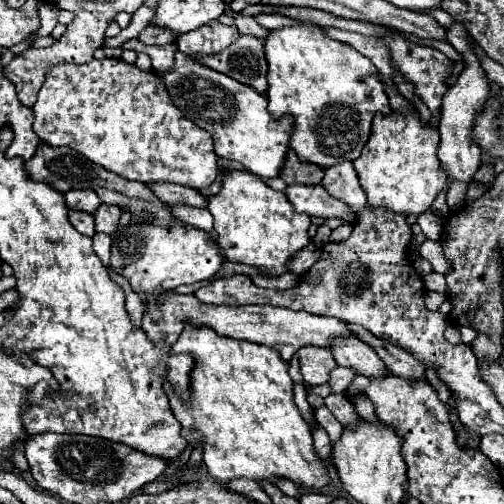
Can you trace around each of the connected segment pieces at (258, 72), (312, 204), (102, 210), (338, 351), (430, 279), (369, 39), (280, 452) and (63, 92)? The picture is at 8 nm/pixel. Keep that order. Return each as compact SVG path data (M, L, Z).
M240 34L240 38L226 50L212 56L198 56L196 62L214 68L216 72L222 72L230 78L236 78L238 82L252 86L260 94L268 90L268 62L262 38Z
M288 186L284 194L298 212L320 218L342 218L346 224L356 222L356 214L350 212L344 202L326 194L322 186Z
M102 202L100 208L94 212L94 230L112 234L118 228L118 218L120 218L120 208Z
M338 338L338 342L334 342L332 346L332 354L338 366L354 368L358 374L364 376L380 378L388 372L384 362L376 356L376 352L364 342L358 342L358 338Z
M432 272L432 274L428 274L426 278L424 278L424 282L426 282L426 288L428 290L434 290L434 292L440 292L440 294L448 294L448 290L446 290L446 280L444 280L444 274L438 274L438 272Z
M322 28L324 34L332 40L338 40L342 44L348 44L352 48L356 48L360 54L364 54L366 58L372 60L372 64L378 68L378 72L384 76L384 80L390 86L396 86L392 80L394 70L390 68L390 48L384 44L382 38L378 36L362 36L356 32L346 32L340 28Z
M186 326L184 334L178 338L178 342L172 346L174 354L180 352L192 352L196 358L196 366L190 372L190 392L192 402L184 404L180 398L174 396L172 386L166 384L166 394L172 406L172 412L176 420L182 424L182 436L192 444L192 432L202 436L204 444L204 462L208 466L210 476L230 482L234 478L248 478L248 480L268 480L276 482L280 478L286 478L294 484L300 484L304 488L324 488L330 482L328 470L324 462L314 452L312 444L312 430L308 422L302 418L298 406L294 404L292 396L292 378L288 376L288 364L282 362L282 358L276 354L274 348L250 344L250 342L238 342L232 338L218 336L210 328L192 328Z
M104 58L104 60L90 60L86 64L58 64L52 66L50 72L46 74L46 82L42 86L42 90L38 92L38 100L34 104L34 132L40 136L42 142L50 144L50 146L70 146L72 150L78 150L80 154L84 154L86 158L90 158L92 162L98 162L98 166L126 178L126 180L138 180L138 182L174 182L174 184L182 184L182 186L190 186L190 188L208 188L210 182L214 182L216 174L218 174L218 166L216 160L218 156L214 154L214 142L210 138L210 134L206 134L206 130L194 126L194 122L186 120L178 108L172 104L164 82L160 82L156 78L154 70L140 70L134 64L126 64L122 60L116 58Z

